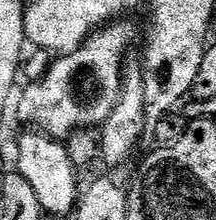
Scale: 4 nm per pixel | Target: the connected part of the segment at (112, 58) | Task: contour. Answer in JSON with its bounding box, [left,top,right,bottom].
[19,20,135,140]

